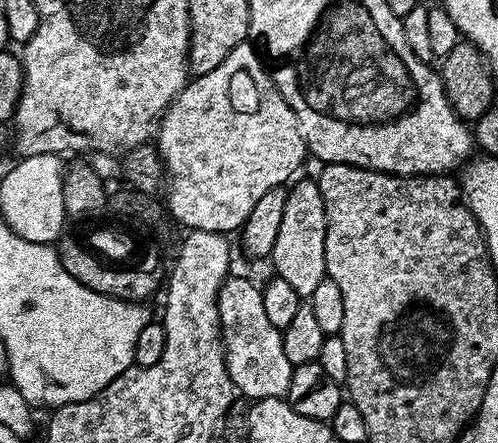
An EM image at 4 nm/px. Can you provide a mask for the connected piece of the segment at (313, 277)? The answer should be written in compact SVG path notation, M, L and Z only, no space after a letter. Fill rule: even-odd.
M315 178L299 179L288 187L286 210L282 213L282 226L278 228L278 241L274 241L270 262L276 270L273 272L282 281L287 281L294 288L294 293L301 297L311 297L318 283L326 277L324 242L328 222L319 182Z

